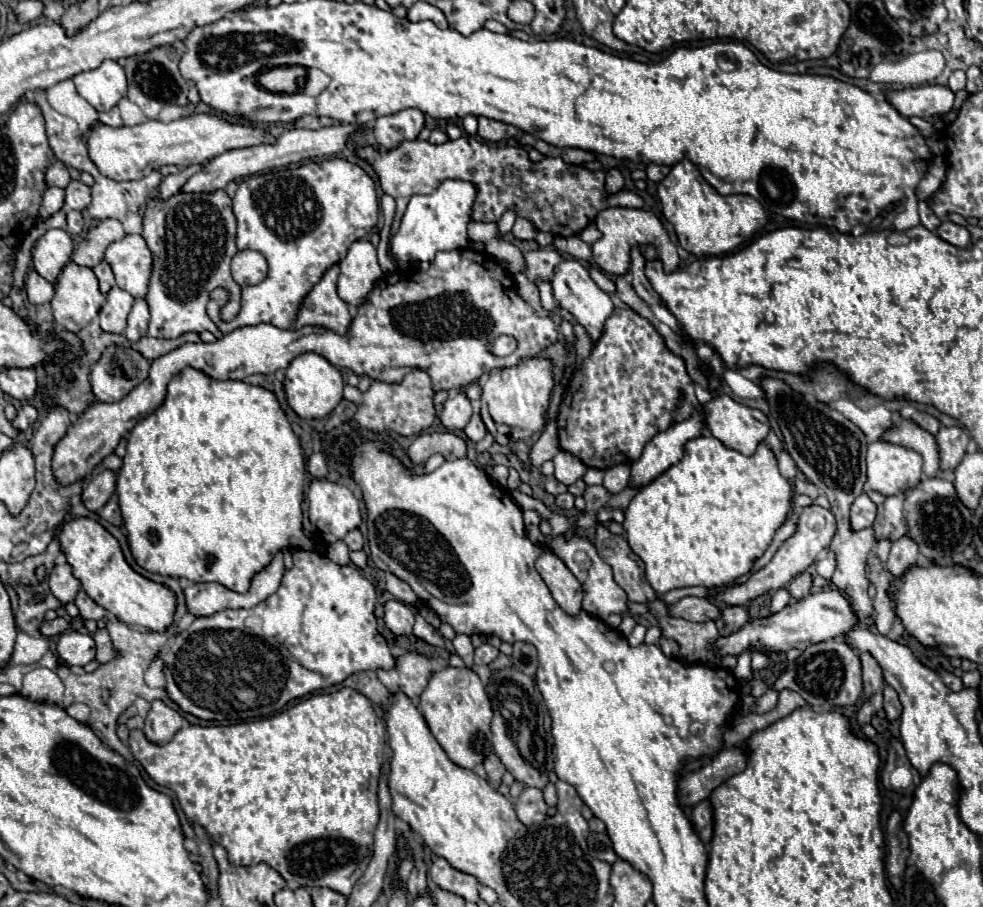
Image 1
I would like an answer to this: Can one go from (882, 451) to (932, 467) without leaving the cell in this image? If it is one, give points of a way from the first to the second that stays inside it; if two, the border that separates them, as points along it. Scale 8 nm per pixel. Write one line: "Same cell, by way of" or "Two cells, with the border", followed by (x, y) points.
Two cells, with the border (880, 439), (886, 442), (890, 442), (890, 444), (902, 445), (904, 448), (909, 448), (910, 450), (917, 452), (922, 457), (922, 468), (924, 476)

